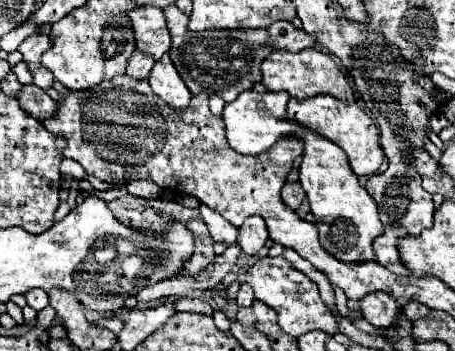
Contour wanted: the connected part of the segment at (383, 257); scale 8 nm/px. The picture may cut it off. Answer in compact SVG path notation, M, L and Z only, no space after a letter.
M385 226L385 232L373 240L373 250L377 256L377 262L385 268L389 268L397 276L409 274L409 270L401 264L397 256L397 238L405 236L407 232L401 226Z

